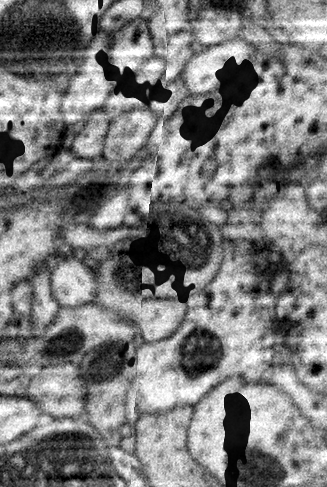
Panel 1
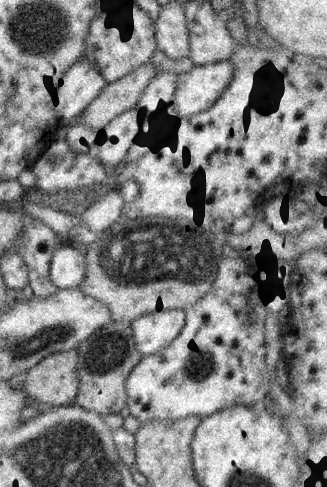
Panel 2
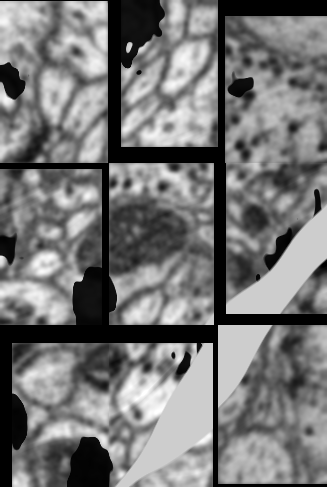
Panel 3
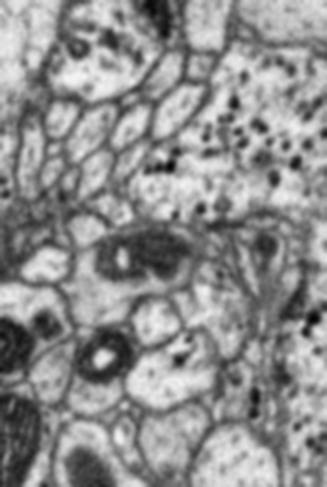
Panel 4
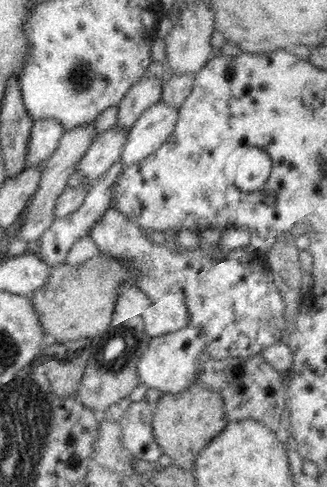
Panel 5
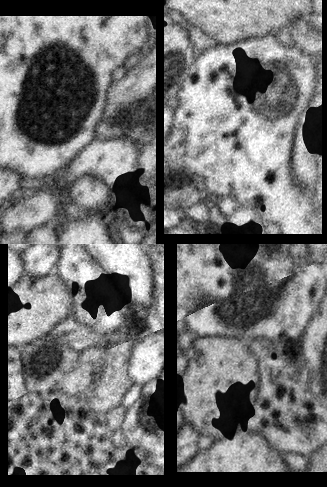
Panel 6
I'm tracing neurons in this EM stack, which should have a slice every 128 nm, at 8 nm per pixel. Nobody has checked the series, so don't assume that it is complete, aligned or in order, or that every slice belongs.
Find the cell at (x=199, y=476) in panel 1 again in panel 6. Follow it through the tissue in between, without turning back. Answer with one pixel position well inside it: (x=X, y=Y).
(x=221, y=384)

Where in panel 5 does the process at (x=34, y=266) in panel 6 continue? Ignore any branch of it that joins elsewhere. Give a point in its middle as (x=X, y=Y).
(x=55, y=244)

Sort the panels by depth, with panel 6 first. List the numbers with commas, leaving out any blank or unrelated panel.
6, 5, 4, 3, 2, 1

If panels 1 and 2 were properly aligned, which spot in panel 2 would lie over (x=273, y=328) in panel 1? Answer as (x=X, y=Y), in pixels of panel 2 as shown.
(x=273, y=341)

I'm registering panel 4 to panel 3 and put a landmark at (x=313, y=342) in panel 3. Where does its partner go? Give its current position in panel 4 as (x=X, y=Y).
(x=306, y=337)

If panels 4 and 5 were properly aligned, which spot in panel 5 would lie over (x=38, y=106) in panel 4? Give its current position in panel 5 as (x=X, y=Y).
(x=24, y=115)

